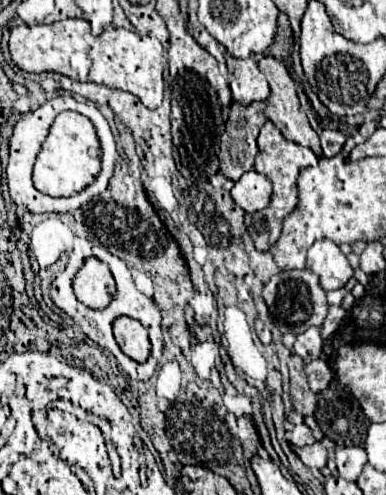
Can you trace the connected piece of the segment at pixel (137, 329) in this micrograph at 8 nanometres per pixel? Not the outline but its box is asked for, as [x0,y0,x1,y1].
[113,316,151,362]

